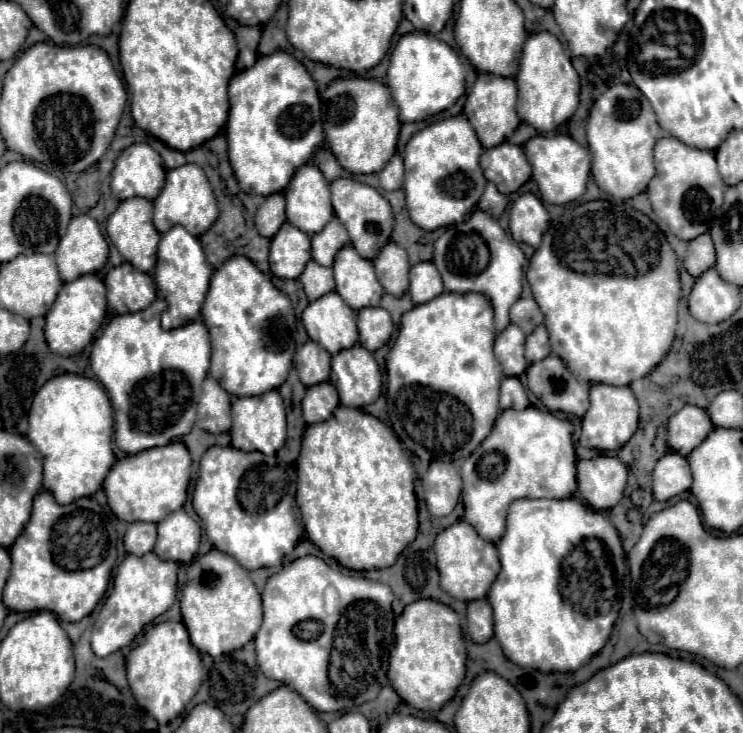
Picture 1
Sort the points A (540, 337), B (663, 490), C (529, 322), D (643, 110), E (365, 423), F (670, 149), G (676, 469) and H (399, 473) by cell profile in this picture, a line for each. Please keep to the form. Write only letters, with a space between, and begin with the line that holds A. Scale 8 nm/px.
A
B G
C
D
E H
F

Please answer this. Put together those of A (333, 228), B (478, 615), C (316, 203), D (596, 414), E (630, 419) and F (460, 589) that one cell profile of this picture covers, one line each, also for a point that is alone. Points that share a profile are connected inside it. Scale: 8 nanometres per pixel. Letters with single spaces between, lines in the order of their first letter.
A
B
C
D E
F

